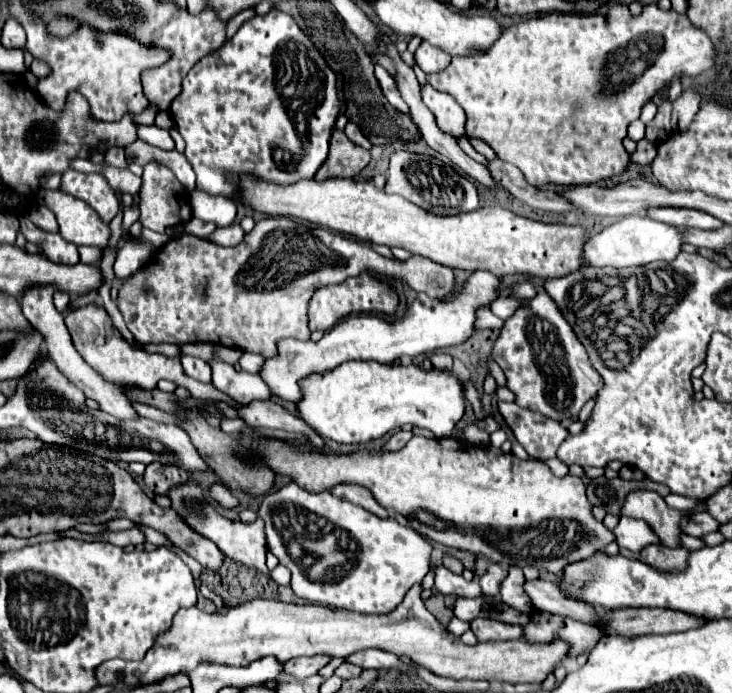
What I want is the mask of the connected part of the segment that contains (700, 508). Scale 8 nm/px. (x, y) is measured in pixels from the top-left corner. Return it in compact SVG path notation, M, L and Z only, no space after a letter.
M636 490L628 494L624 502L624 510L622 510L624 516L644 520L660 538L660 542L670 548L682 546L682 540L680 540L680 536L684 534L680 532L682 518L686 518L688 514L698 514L698 512L706 512L706 502L700 502L694 510L674 510L666 506L662 496L648 490Z

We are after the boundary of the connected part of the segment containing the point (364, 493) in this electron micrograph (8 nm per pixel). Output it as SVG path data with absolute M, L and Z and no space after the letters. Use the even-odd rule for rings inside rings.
M338 484L330 490L334 496L338 498L344 498L356 506L362 506L364 510L380 516L380 518L388 518L388 510L384 510L374 498L372 494L364 488L364 486L358 486L358 484Z

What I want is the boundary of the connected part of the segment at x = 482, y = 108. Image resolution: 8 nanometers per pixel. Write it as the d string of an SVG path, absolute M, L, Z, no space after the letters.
M616 2L608 8L606 14L588 14L588 16L578 16L578 14L562 14L562 12L552 12L552 14L544 14L538 18L530 18L518 24L510 24L508 30L504 30L504 34L500 34L500 38L492 44L492 50L488 50L488 54L476 54L476 58L452 58L452 62L436 72L428 76L428 82L440 90L450 94L466 112L466 132L470 138L480 138L484 142L488 142L500 160L514 164L516 168L520 168L520 172L524 174L526 182L530 186L542 188L542 186L582 186L582 184L594 184L618 174L624 174L630 166L630 154L624 150L622 140L626 138L626 128L630 126L630 122L638 120L640 110L646 102L650 102L664 86L668 86L676 76L698 76L706 70L714 68L714 48L710 38L696 26L692 26L692 22L688 20L688 16L678 14L676 10L660 10L656 4L646 4L642 8L642 14L634 16L630 12L630 8L622 2Z

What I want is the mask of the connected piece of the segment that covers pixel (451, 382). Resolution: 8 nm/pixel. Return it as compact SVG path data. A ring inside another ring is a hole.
M344 362L334 370L326 370L324 374L310 374L300 380L302 398L296 404L300 418L322 438L330 438L342 444L360 444L374 438L382 438L394 428L404 424L428 428L436 434L436 438L448 438L456 426L456 422L464 414L464 398L462 386L454 372L444 370L422 370L420 366L402 366L392 364L384 366L380 362Z

